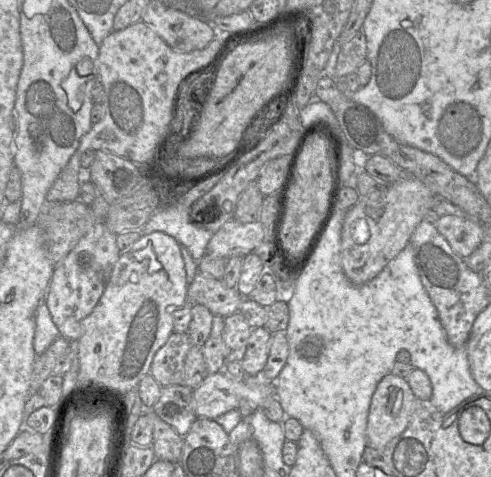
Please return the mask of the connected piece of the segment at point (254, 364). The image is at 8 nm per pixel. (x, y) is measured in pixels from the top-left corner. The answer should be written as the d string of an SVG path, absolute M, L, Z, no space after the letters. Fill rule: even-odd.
M264 327L252 328L241 365L248 377L261 377L268 355L271 333Z

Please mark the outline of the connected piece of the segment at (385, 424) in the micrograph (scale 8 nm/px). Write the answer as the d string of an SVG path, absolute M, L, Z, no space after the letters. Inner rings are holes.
M385 375L371 398L367 421L367 445L381 449L407 427L415 395L406 378Z

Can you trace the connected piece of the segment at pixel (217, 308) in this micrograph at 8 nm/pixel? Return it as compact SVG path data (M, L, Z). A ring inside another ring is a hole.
M199 271L188 286L188 302L207 307L213 315L227 317L238 312L242 299L243 297L236 288L228 288L221 280L214 279L209 275L203 275Z

